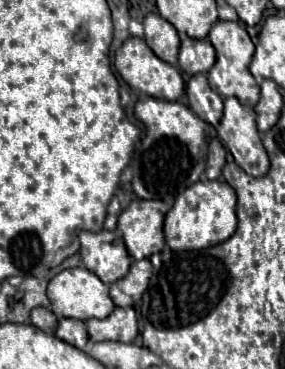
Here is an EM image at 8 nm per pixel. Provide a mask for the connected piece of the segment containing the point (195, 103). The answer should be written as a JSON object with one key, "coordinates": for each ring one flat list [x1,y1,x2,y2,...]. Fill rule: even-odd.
{"coordinates":[[204,73,192,75,188,85,186,85,186,95,188,95,188,105,190,109,204,121,208,121,212,126,217,126,220,117,223,115,223,100,218,93,214,93,208,85,208,79]]}

